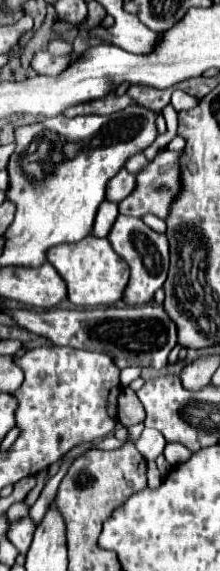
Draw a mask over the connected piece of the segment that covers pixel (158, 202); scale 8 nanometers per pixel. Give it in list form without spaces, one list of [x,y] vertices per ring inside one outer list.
[[[162,151],[156,155],[154,161],[150,161],[144,169],[140,169],[136,173],[136,187],[130,193],[130,197],[122,199],[118,203],[118,209],[122,215],[132,215],[132,217],[142,217],[146,213],[152,213],[160,219],[166,219],[168,211],[170,211],[170,203],[174,201],[174,197],[180,191],[180,173],[178,173],[178,155],[180,151]]]

